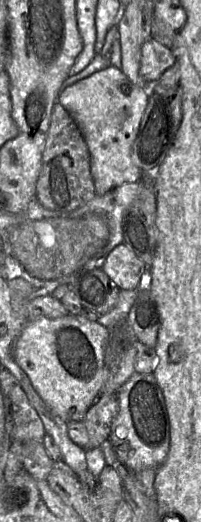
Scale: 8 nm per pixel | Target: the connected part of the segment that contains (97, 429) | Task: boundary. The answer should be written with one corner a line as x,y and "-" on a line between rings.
102,393
98,397
82,419
89,437
86,447
83,447
85,450
100,447
103,441
109,439
118,410
118,393

